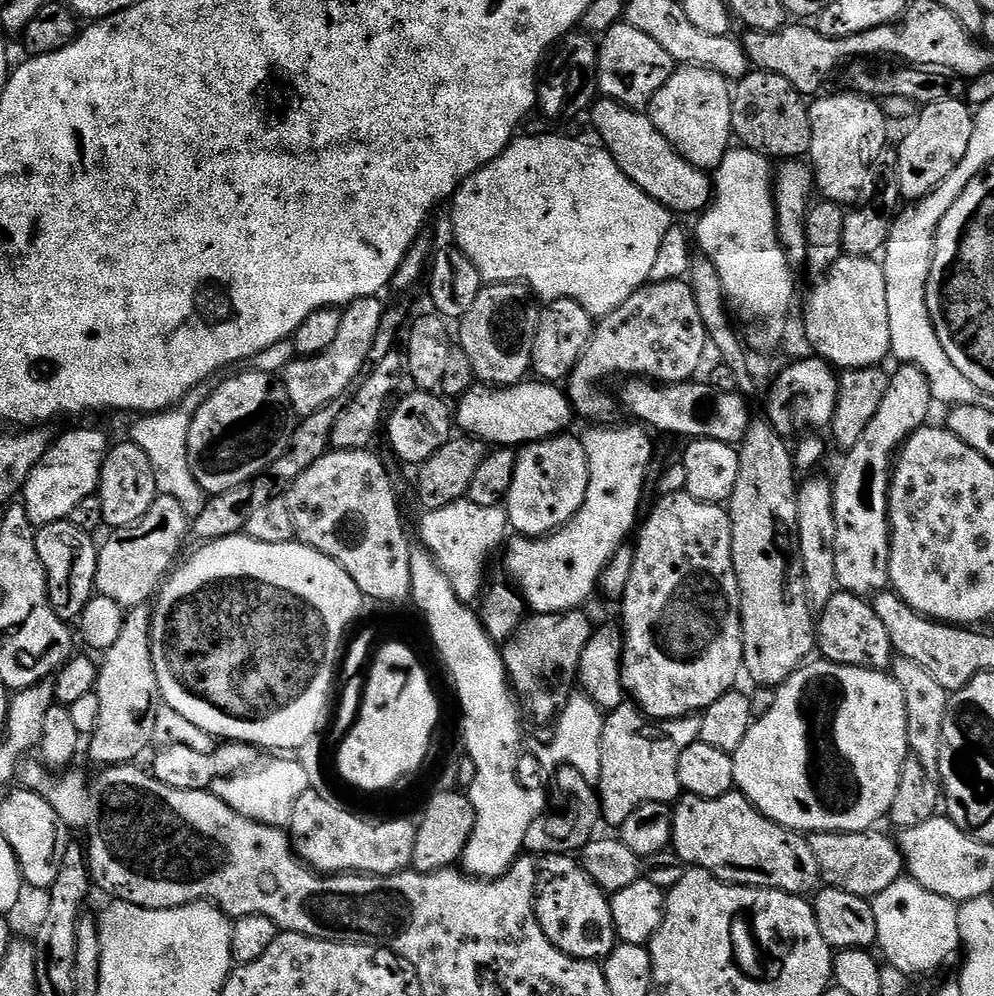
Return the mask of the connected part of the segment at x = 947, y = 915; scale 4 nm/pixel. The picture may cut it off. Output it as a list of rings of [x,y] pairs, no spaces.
[[[900,877],[881,894],[873,897],[872,909],[877,945],[887,957],[887,963],[910,976],[915,975],[914,972],[936,969],[961,947],[957,903],[946,899],[944,895],[926,890],[912,877]]]

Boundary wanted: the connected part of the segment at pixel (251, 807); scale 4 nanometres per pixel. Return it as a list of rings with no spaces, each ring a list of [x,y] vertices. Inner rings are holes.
[[[290,758],[290,760],[268,760],[265,764],[263,761],[246,772],[239,772],[236,776],[218,778],[213,782],[210,791],[238,814],[253,818],[276,818],[272,816],[283,817],[294,801],[302,798],[302,794],[309,791],[309,788],[306,770],[296,758]]]

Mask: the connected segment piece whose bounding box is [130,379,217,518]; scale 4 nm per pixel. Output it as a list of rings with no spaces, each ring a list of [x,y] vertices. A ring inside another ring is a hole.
[[[215,379],[203,380],[201,384],[191,388],[175,408],[141,415],[139,418],[133,419],[136,421],[132,424],[131,443],[146,450],[146,456],[150,458],[150,466],[154,466],[157,493],[162,496],[174,497],[182,502],[182,508],[186,510],[186,514],[190,518],[202,514],[206,493],[194,478],[194,470],[190,466],[188,435],[194,414],[212,397],[212,391],[215,390],[216,385]]]

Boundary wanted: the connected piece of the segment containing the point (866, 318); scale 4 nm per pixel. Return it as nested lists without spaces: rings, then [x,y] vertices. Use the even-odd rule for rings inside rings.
[[[845,254],[815,283],[804,304],[804,336],[812,343],[813,353],[837,370],[883,365],[892,351],[883,263]]]

